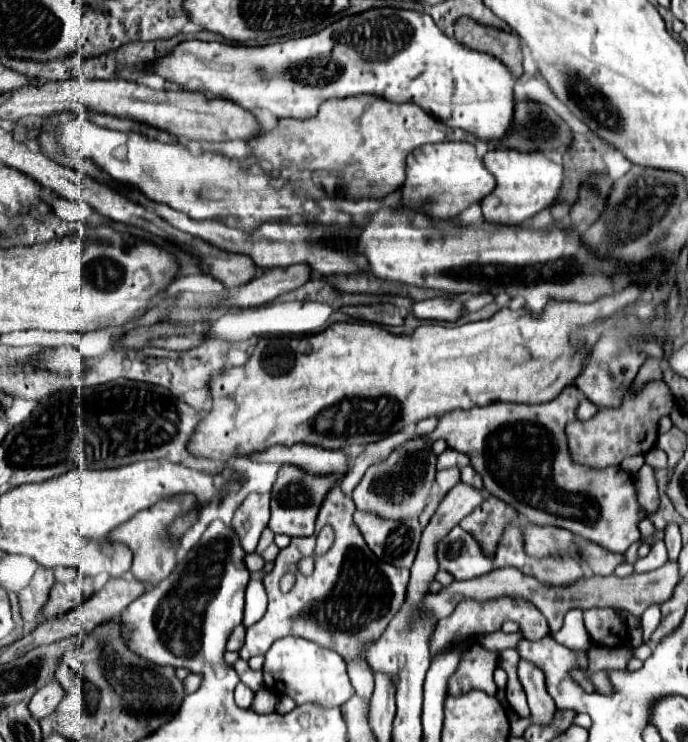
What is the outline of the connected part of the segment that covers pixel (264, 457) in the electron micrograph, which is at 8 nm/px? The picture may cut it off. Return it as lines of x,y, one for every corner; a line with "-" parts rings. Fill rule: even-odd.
295,444
291,448
287,446
273,446
267,448
265,452
257,452
251,456
251,460
255,462
275,462
275,464
293,464
299,466
311,474
331,474
331,472
349,472
351,464
349,458
343,452
333,452
333,450
325,450
325,448
313,448
307,444

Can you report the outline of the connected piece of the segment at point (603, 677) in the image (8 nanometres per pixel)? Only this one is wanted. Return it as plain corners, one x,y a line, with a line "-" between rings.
605,670
591,674
591,680
593,680
593,684
595,684
595,688
597,688
599,692
603,692
603,694
611,692
611,686
609,686
609,676
607,676
607,672
605,672

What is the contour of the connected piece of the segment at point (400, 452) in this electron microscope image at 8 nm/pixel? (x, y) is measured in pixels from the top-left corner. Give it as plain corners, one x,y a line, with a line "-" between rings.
415,436
395,448
383,462
371,466
363,480
353,490
353,500
359,510
375,512
375,516
383,516
387,520
403,520
411,516
419,516
431,494
437,476
437,454
431,448
427,436

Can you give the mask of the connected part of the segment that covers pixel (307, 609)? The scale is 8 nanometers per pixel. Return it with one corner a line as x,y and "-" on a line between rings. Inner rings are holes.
335,486
321,506
315,534
309,538
293,538
291,544
277,554
273,570
261,580
269,598
269,608
257,624
247,628
243,648
239,650
243,660
265,654
275,640
285,636
301,636
323,648
327,646
343,660
363,660
363,644
371,644
371,640
377,640
383,634
387,624
393,620
393,614
405,602
405,580
409,580
409,570
377,560
377,556
367,548
359,528
355,528
353,512
353,500
-
323,524
333,526
335,544
327,554
315,556
315,570
311,576
301,576
301,572
297,572
297,562
315,554
315,538
-
285,572
297,576
295,588
289,594
279,590
279,578

